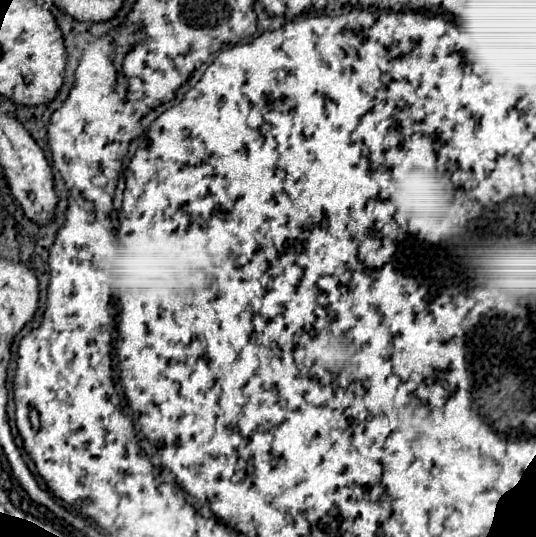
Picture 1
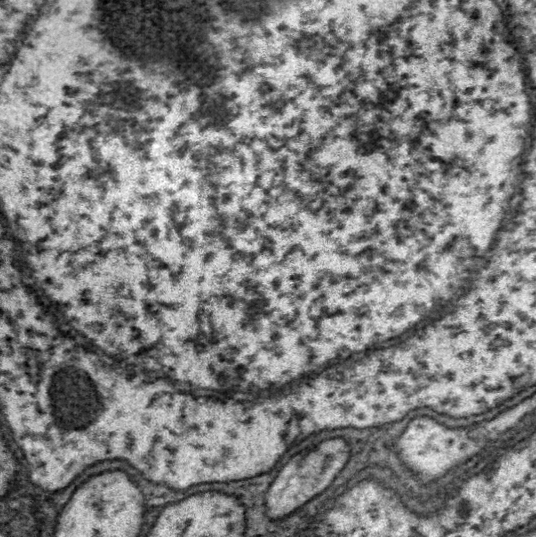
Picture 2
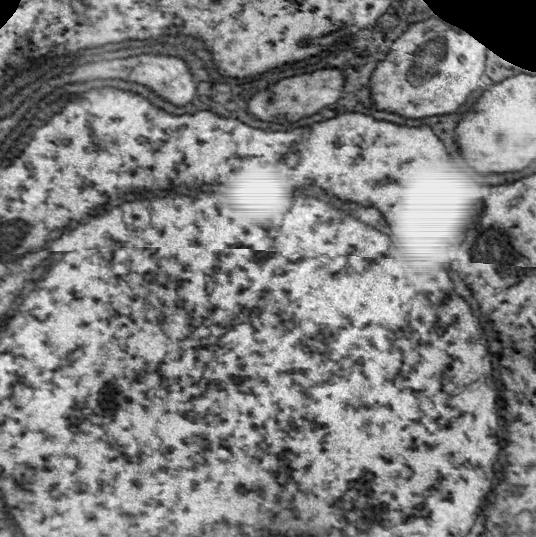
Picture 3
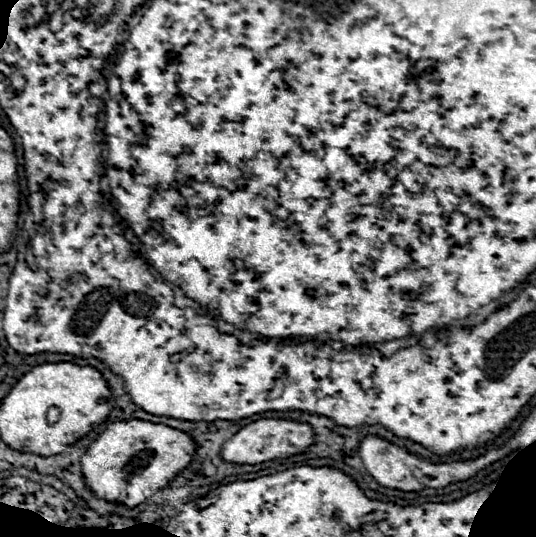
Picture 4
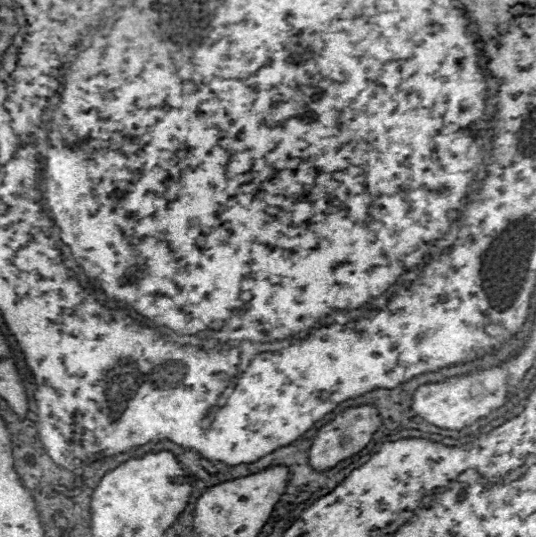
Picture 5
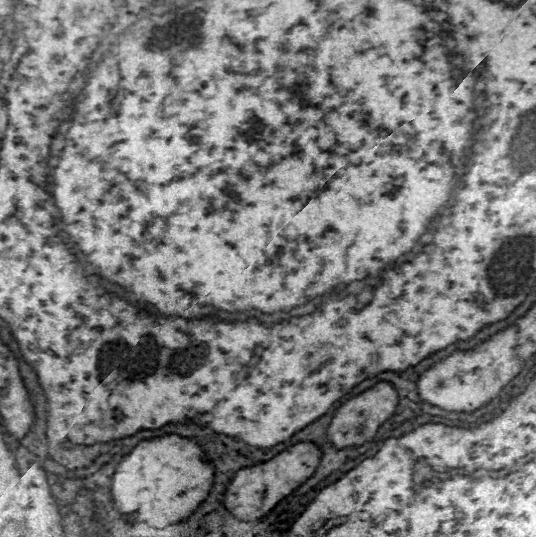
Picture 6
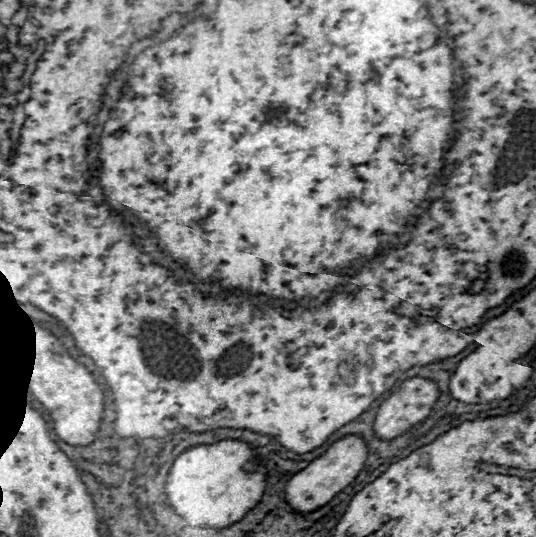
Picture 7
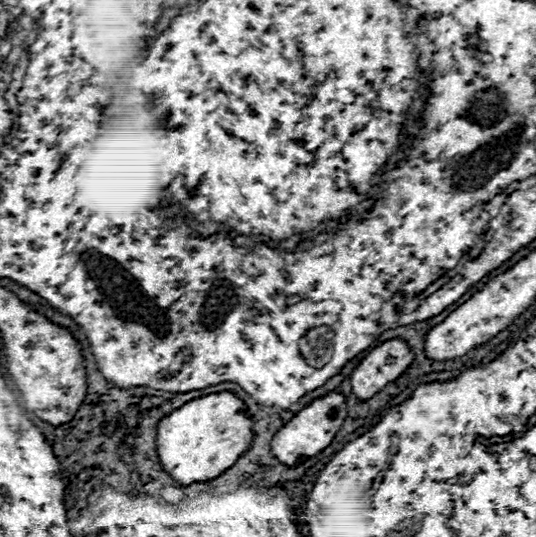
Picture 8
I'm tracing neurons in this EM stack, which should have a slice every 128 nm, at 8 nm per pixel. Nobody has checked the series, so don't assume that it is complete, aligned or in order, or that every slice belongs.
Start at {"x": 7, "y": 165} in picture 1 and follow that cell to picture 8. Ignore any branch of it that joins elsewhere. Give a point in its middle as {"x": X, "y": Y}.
{"x": 388, "y": 362}

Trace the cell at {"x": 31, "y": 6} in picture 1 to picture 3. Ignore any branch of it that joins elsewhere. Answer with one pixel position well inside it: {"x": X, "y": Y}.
{"x": 435, "y": 65}

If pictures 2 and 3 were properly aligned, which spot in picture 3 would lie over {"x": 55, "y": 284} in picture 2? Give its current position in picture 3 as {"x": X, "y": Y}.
{"x": 491, "y": 363}

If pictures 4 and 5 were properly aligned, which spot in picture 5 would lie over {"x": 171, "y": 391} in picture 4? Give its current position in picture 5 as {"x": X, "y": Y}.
{"x": 221, "y": 447}

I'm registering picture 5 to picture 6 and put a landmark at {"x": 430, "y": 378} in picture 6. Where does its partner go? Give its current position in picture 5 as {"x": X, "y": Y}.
{"x": 422, "y": 386}

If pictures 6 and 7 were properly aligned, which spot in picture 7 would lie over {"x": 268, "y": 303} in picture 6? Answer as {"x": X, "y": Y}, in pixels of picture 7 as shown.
{"x": 298, "y": 313}

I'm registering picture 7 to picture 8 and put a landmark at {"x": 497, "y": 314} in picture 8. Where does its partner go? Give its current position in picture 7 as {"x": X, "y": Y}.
{"x": 507, "y": 334}

